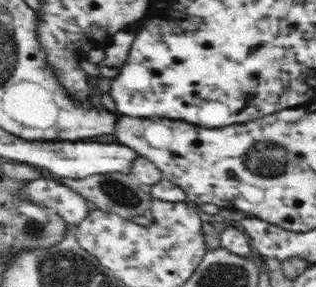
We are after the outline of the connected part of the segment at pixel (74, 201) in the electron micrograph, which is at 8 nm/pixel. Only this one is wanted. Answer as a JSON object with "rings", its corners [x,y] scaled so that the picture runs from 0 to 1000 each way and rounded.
{"rings":[[[161,620],[85,631],[63,676],[70,697],[130,707],[165,725],[165,735],[180,739],[218,784],[247,784],[285,742],[278,697],[237,659]]]}

